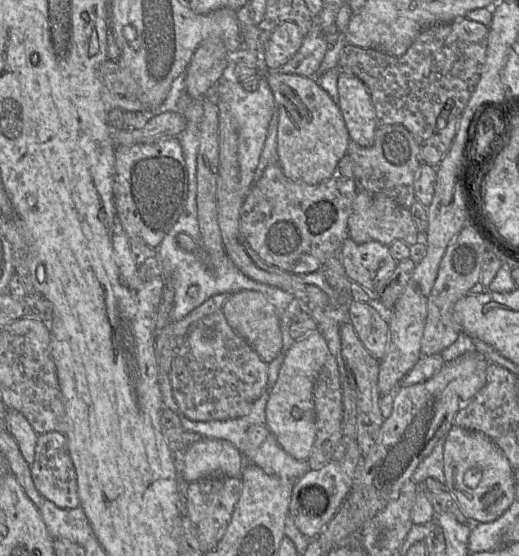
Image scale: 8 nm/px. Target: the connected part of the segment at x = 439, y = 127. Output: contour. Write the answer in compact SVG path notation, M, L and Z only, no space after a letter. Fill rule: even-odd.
M467 17L457 18L422 31L400 57L345 44L338 66L340 71L353 74L367 87L376 113L376 127L403 125L413 136L424 162L437 167L452 144L460 117L479 82L486 59L488 33L488 27L479 22Z

